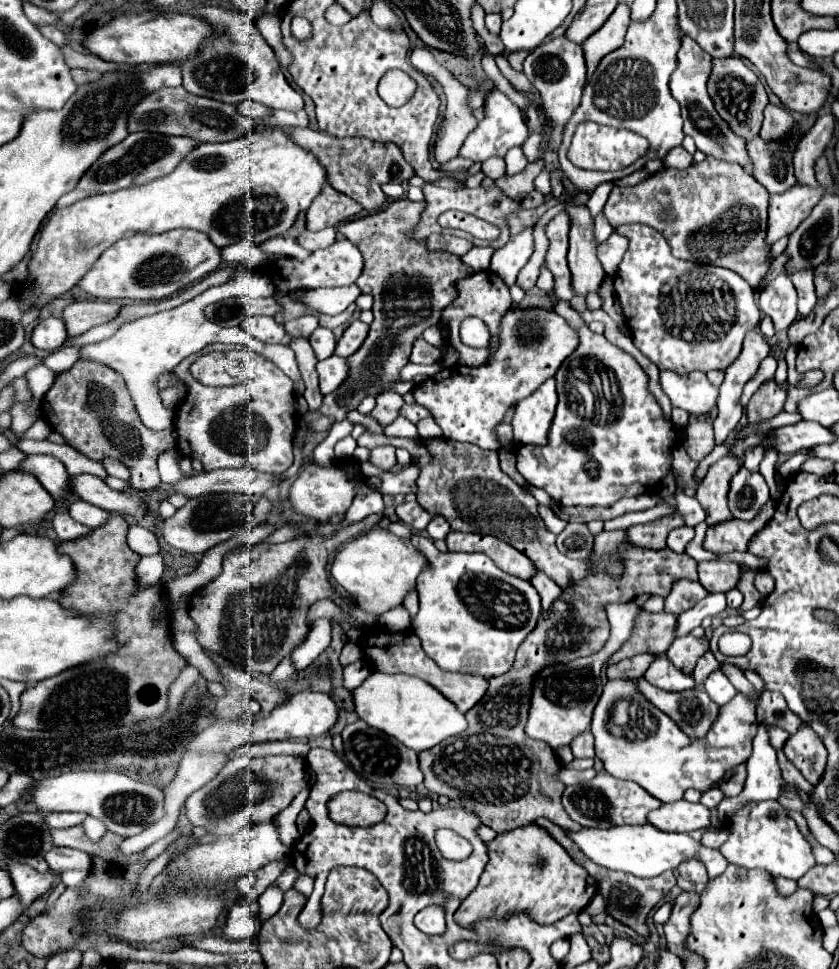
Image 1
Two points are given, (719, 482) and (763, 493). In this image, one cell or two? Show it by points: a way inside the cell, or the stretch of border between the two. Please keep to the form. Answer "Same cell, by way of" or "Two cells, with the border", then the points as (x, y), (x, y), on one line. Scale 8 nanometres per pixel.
Two cells, with the border (733, 518), (733, 515), (731, 514), (728, 505), (728, 489), (730, 489), (732, 477), (735, 476), (737, 472), (739, 472), (741, 466)

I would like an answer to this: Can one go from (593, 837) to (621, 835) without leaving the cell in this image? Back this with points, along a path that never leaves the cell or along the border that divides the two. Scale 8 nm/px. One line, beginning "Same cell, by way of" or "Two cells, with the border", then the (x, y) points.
Same cell, by way of (602, 844)

